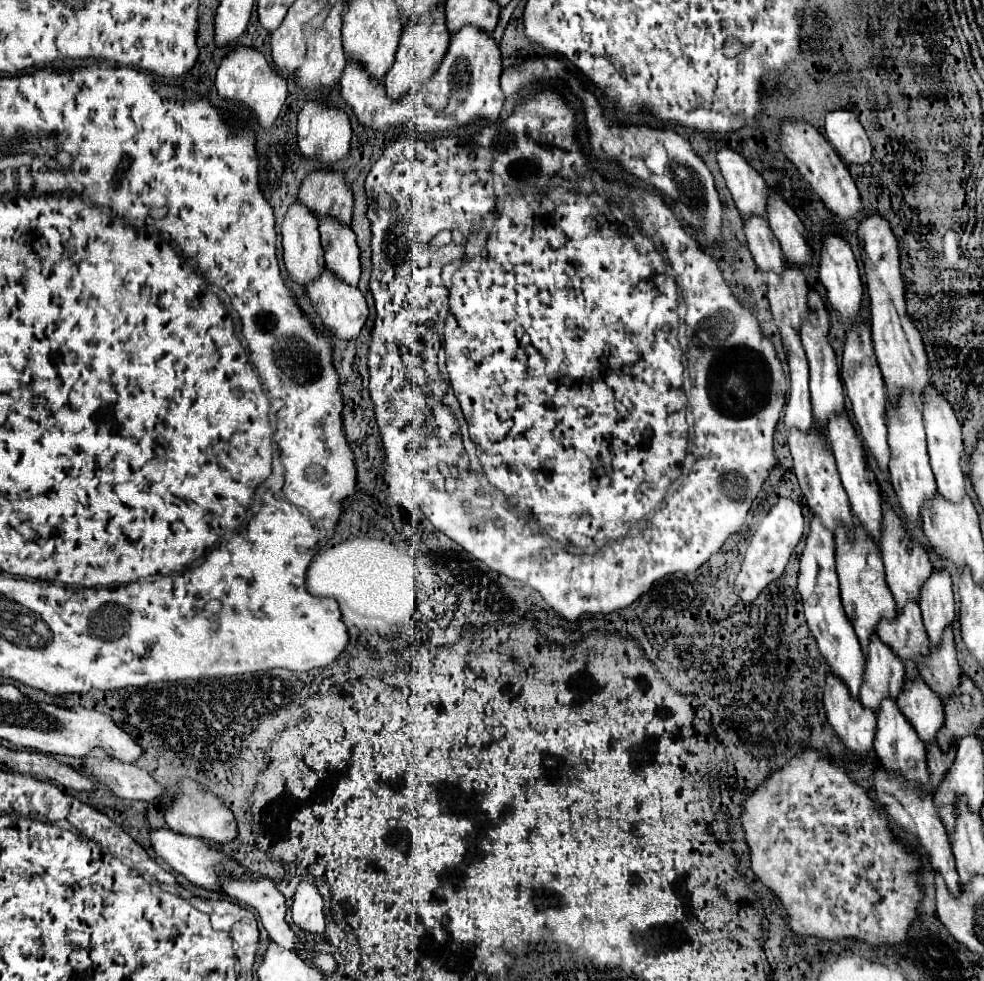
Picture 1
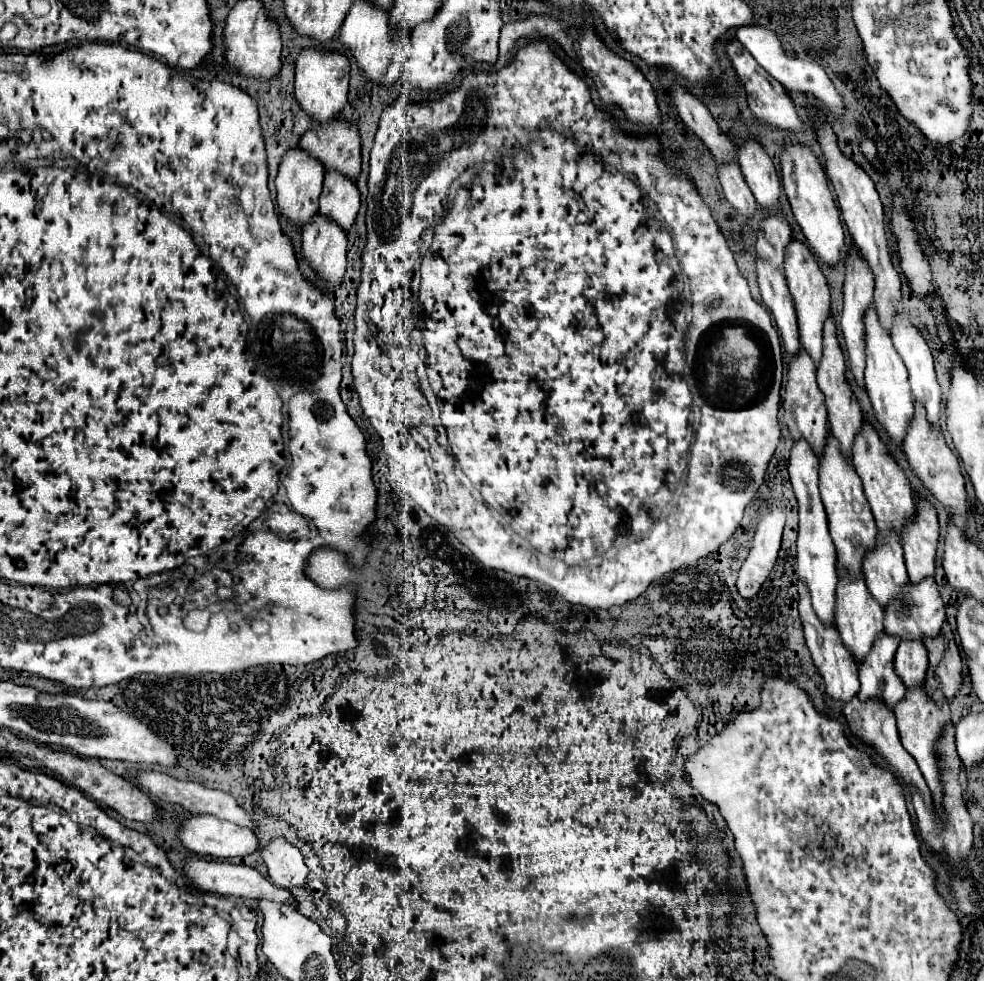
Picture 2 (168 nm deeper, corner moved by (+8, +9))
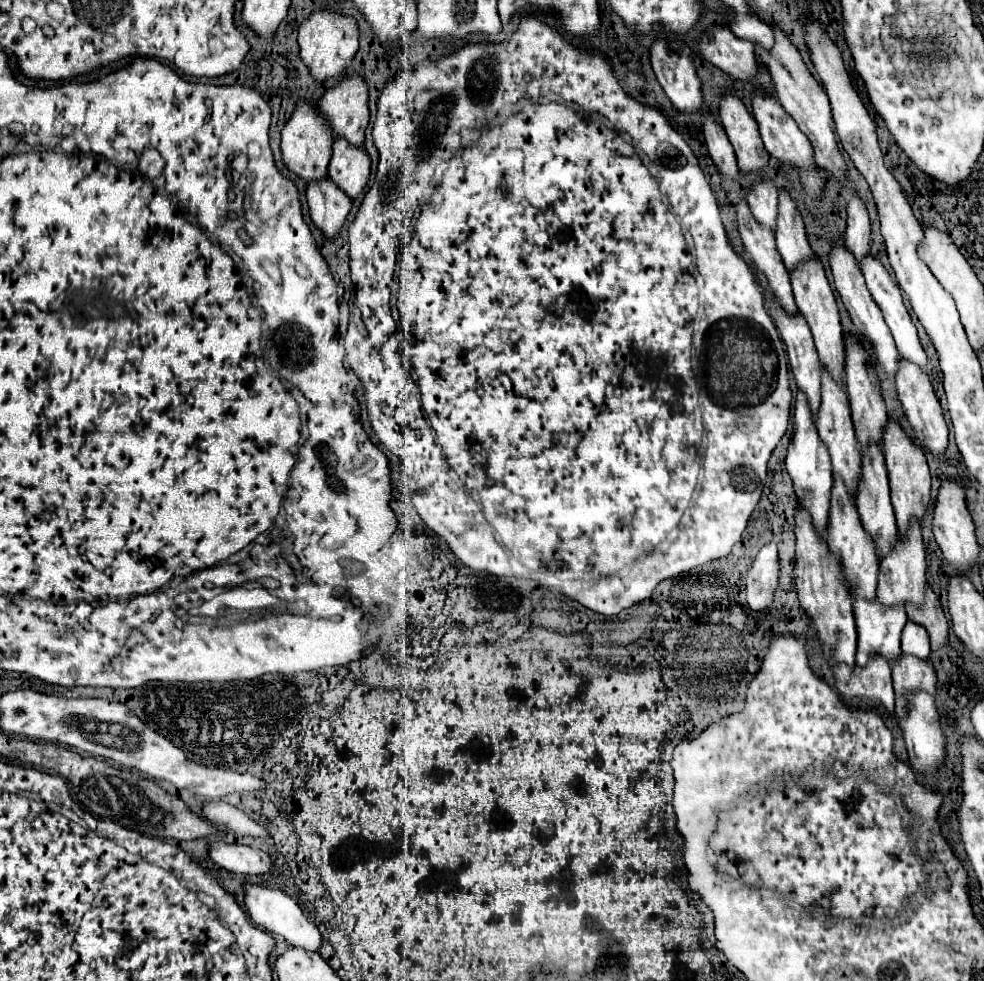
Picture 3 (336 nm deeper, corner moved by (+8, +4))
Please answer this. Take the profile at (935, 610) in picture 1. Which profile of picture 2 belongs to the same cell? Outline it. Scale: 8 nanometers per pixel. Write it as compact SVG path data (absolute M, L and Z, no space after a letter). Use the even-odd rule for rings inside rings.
M919 501L917 509L919 517L915 517L915 529L911 529L911 533L907 533L907 541L903 541L907 575L913 585L927 577L935 577L935 555L939 545L939 523L935 509L925 501Z

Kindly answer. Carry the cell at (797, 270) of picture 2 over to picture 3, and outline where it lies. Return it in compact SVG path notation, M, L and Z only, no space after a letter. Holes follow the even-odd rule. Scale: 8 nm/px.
M779 190L775 238L777 238L777 250L783 256L787 270L793 270L793 266L799 266L799 262L807 258L815 258L805 236L801 212L787 190Z

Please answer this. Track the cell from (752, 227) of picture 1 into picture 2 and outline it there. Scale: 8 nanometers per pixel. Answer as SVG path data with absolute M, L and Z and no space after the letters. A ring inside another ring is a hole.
M719 169L719 181L721 181L721 187L723 187L725 199L745 219L753 219L753 215L757 211L757 203L755 203L751 189L747 187L741 171L739 169Z

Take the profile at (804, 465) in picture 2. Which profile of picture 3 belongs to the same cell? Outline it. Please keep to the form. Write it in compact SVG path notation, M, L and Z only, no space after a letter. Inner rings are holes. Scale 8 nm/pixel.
M797 392L795 396L795 412L793 412L793 438L789 442L787 452L787 470L793 480L793 486L797 494L803 498L803 506L811 512L815 526L825 534L827 526L827 514L829 514L829 492L833 484L833 472L831 472L831 458L827 454L827 446L817 434L817 426L811 414L811 408L807 404L807 396L803 392Z

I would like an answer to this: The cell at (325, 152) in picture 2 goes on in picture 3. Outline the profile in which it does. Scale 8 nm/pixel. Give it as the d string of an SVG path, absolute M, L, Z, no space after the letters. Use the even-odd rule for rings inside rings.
M345 74L333 88L329 88L325 92L325 96L319 100L319 110L323 112L323 116L327 120L331 120L331 128L333 128L335 136L345 136L347 140L351 140L357 146L363 144L365 128L369 124L367 98L369 98L369 90L367 90L365 78L359 74L351 74L351 76Z

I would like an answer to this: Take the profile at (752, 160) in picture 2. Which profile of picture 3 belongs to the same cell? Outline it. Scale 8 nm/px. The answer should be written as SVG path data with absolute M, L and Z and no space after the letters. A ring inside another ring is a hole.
M725 94L721 98L719 116L729 136L729 142L735 148L739 170L759 174L759 170L767 166L769 154L763 148L755 118L749 114L745 104L733 94Z

